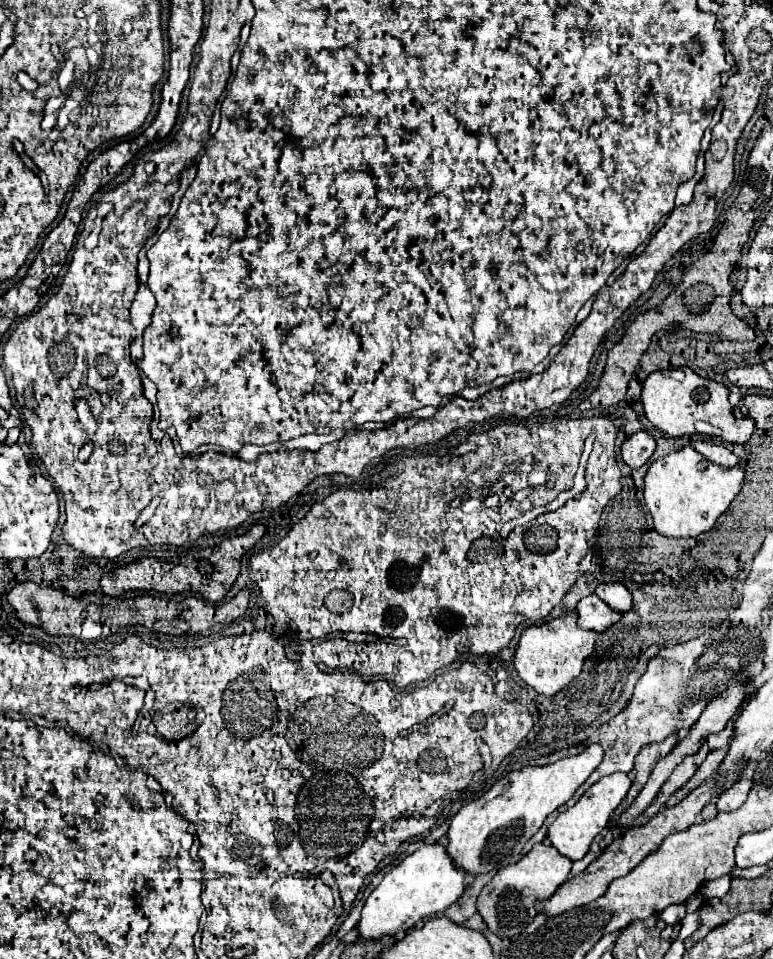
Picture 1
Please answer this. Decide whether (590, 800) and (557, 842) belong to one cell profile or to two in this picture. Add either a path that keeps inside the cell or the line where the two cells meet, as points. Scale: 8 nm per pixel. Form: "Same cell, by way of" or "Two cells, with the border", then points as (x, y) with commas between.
Same cell, by way of (581, 826)

